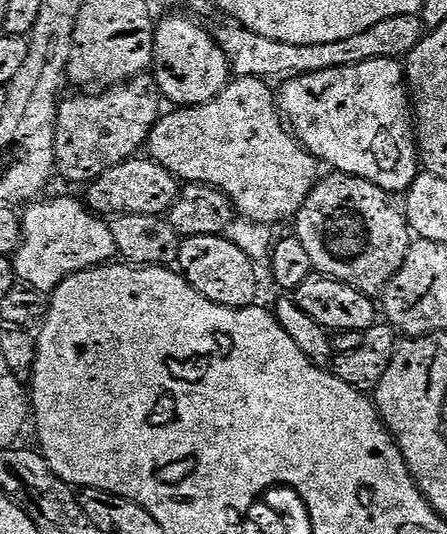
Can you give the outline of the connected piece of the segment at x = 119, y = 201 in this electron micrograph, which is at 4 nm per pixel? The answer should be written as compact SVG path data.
M133 157L125 163L106 169L98 178L87 184L86 203L95 214L101 217L119 217L122 215L158 215L167 216L168 210L180 195L181 180L155 163L151 157Z

